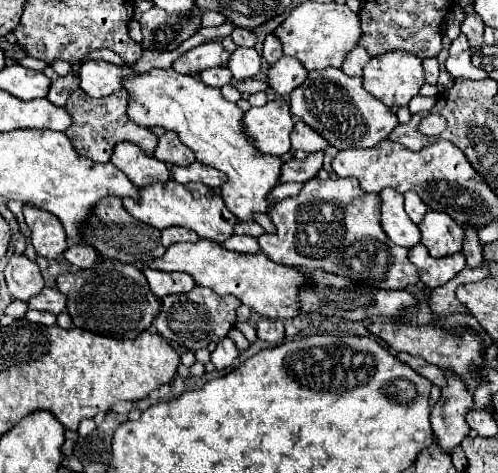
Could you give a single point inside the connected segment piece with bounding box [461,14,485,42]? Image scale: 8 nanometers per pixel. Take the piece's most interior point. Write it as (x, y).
(472, 24)

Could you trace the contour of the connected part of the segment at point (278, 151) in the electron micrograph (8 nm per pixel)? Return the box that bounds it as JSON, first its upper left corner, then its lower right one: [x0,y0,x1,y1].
[241,98,293,156]

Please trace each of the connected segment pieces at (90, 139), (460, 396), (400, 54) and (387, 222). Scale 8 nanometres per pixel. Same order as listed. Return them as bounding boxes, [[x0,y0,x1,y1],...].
[[65,90,157,164],[431,370,473,450],[363,50,425,106],[381,188,419,246]]

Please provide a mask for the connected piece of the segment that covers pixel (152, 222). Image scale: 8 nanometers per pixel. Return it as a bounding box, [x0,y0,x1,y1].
[123,180,237,244]

